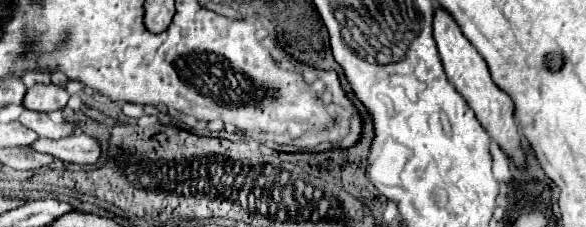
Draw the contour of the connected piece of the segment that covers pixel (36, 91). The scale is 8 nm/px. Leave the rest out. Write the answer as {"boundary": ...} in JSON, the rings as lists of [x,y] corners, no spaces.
{"boundary":[[[37,82],[27,90],[23,106],[35,112],[53,112],[59,108],[65,108],[67,100],[69,100],[69,94],[63,86]]]}

